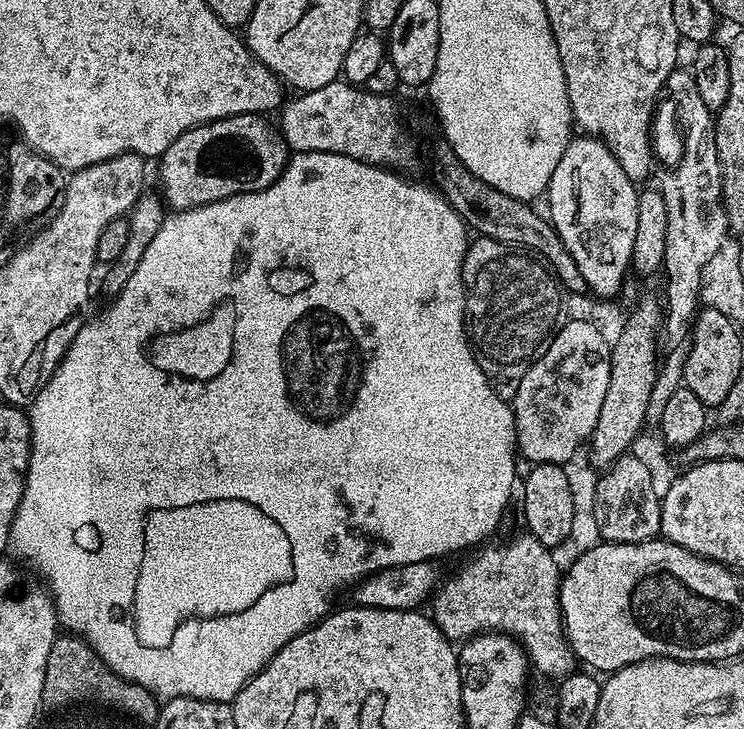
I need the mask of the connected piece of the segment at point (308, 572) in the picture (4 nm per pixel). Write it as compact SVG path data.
M292 152L280 177L262 190L234 194L230 198L222 198L206 206L187 208L181 212L173 211L165 215L158 234L154 234L154 242L146 246L146 254L142 254L142 262L138 262L138 270L134 270L130 282L126 282L124 289L114 297L109 303L112 305L101 316L94 317L89 324L80 324L74 342L60 359L60 365L54 370L46 386L42 386L42 390L37 392L36 399L27 409L32 431L32 453L22 498L18 502L18 510L10 526L8 548L13 552L11 555L17 561L25 560L41 576L37 577L46 585L56 604L59 623L63 627L65 624L69 633L86 640L110 672L140 685L161 701L194 698L231 702L240 693L242 686L246 686L246 682L250 682L254 674L261 672L270 662L270 658L274 658L274 654L278 654L278 650L282 650L282 646L290 642L290 638L302 634L328 615L333 607L332 599L339 588L344 588L347 584L355 585L365 576L383 568L423 560L439 561L440 556L460 552L463 548L472 550L483 545L507 508L508 499L512 496L512 487L515 484L517 487L518 449L516 423L512 421L512 405L509 401L498 398L498 394L494 394L486 374L482 374L482 366L478 366L476 353L472 350L466 331L462 262L468 252L470 229L435 187L427 183L411 184L400 176L403 175L387 167L367 164L342 154Z

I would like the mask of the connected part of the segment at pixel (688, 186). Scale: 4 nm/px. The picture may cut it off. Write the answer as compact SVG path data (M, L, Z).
M677 68L670 73L660 99L653 111L652 121L653 157L666 166L676 165L658 183L658 190L667 203L667 238L664 255L663 275L666 274L662 308L662 338L670 346L679 345L687 337L691 322L695 319L700 304L701 273L712 260L720 246L728 239L728 212L723 204L723 184L721 182L721 162L717 154L715 115L709 111L705 102L698 98L697 83L691 71Z

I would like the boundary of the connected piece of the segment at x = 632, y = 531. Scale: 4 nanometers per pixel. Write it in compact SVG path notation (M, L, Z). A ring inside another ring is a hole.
M625 454L605 476L599 477L595 490L594 514L601 539L614 544L637 544L655 539L661 526L660 498L654 494L650 471L645 464Z

